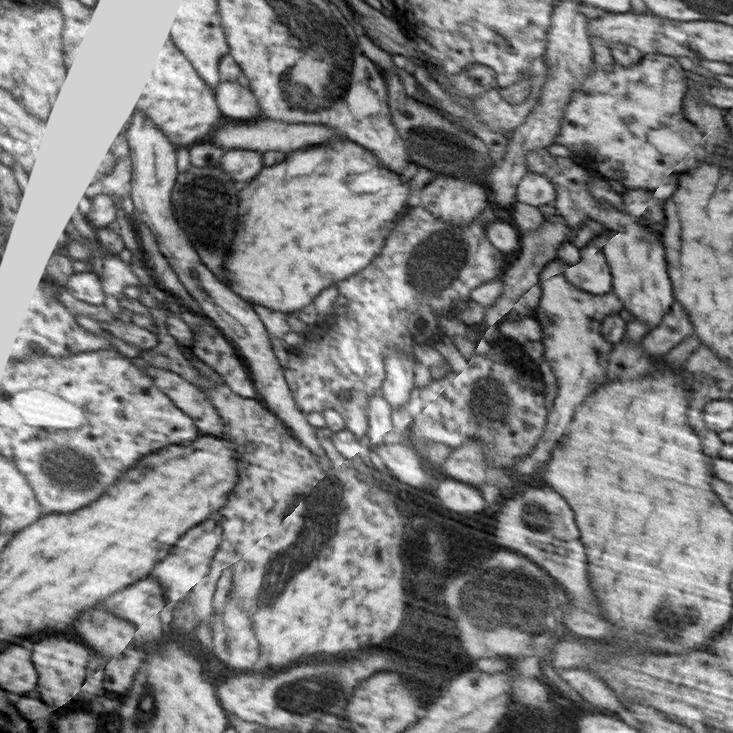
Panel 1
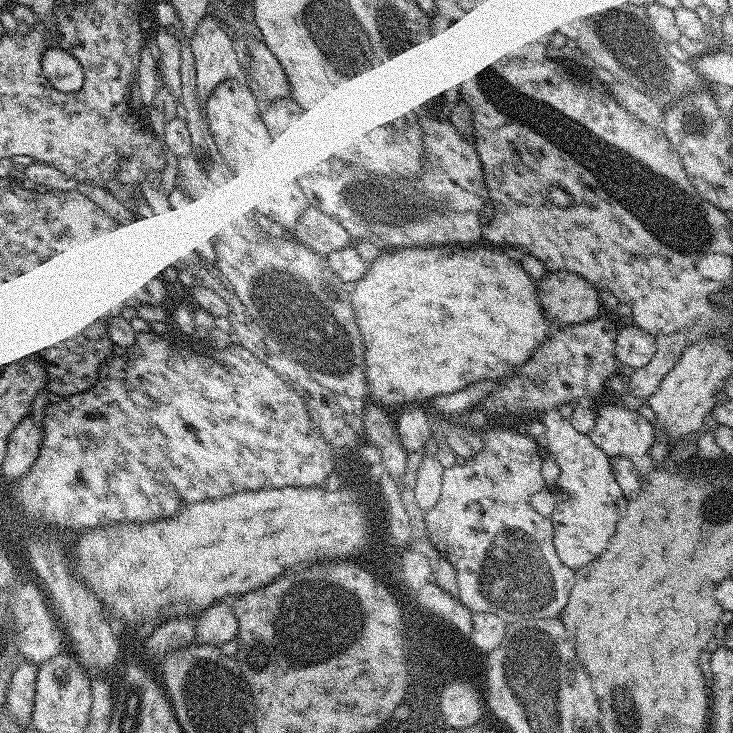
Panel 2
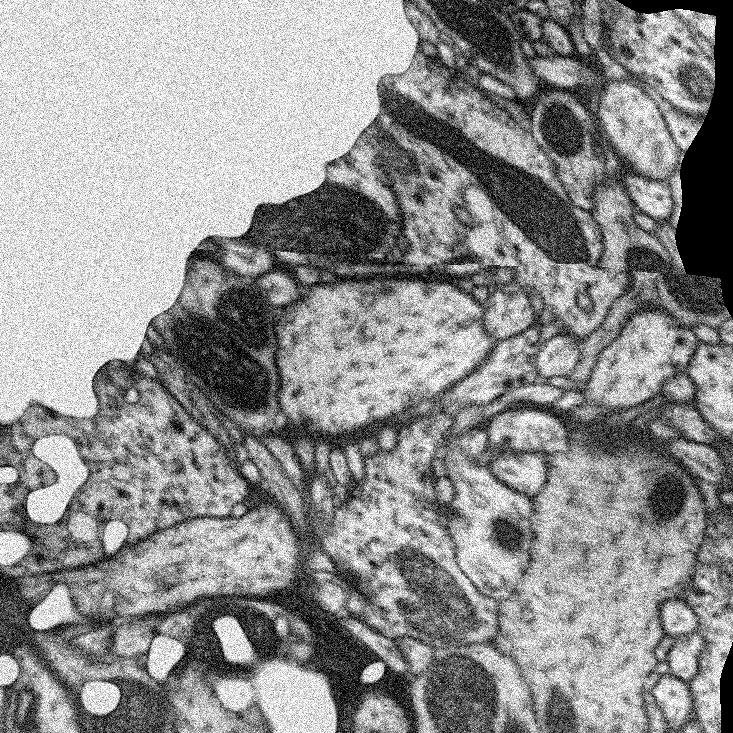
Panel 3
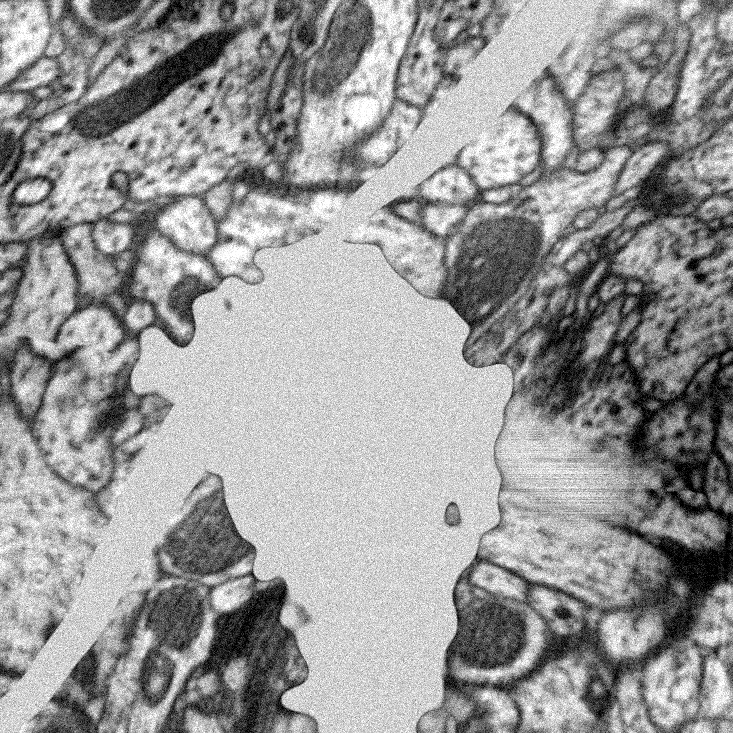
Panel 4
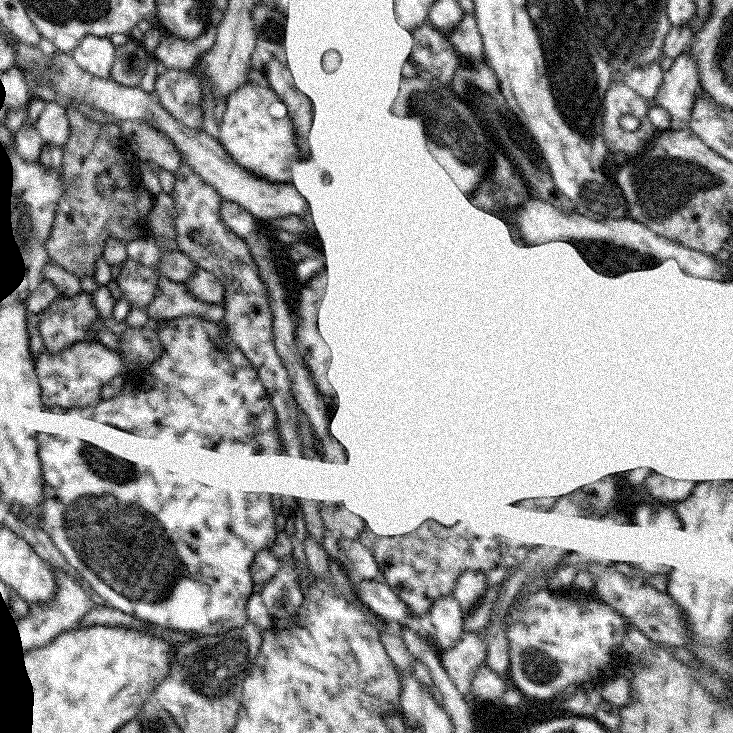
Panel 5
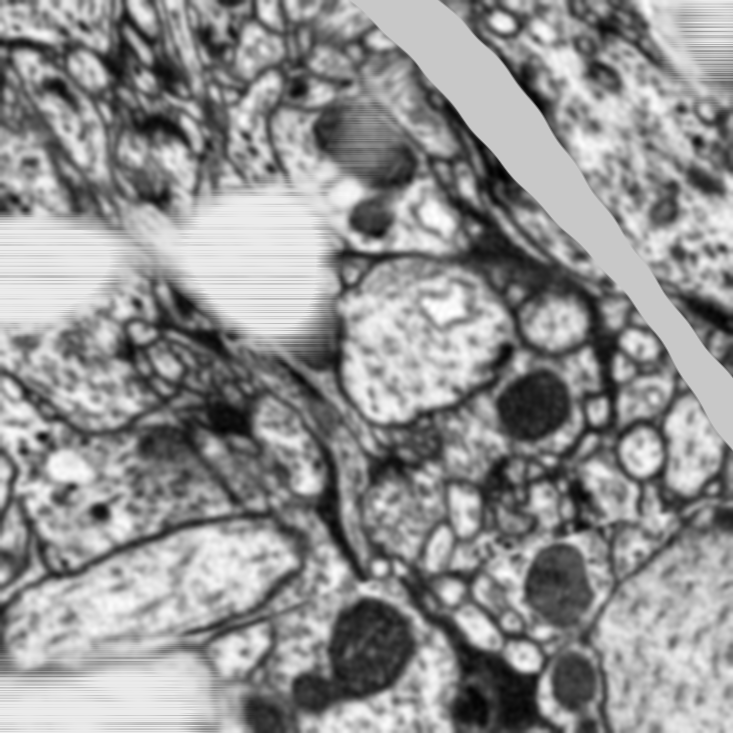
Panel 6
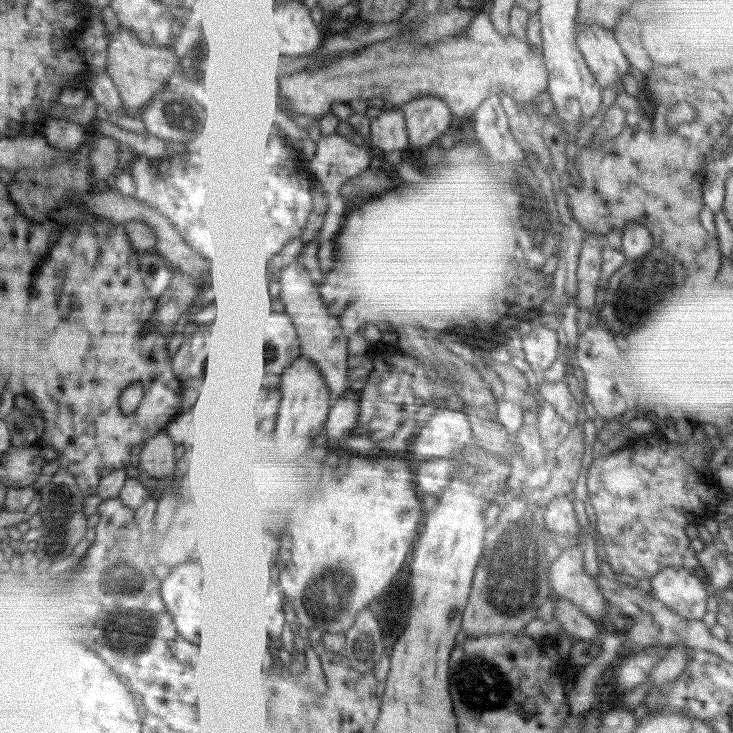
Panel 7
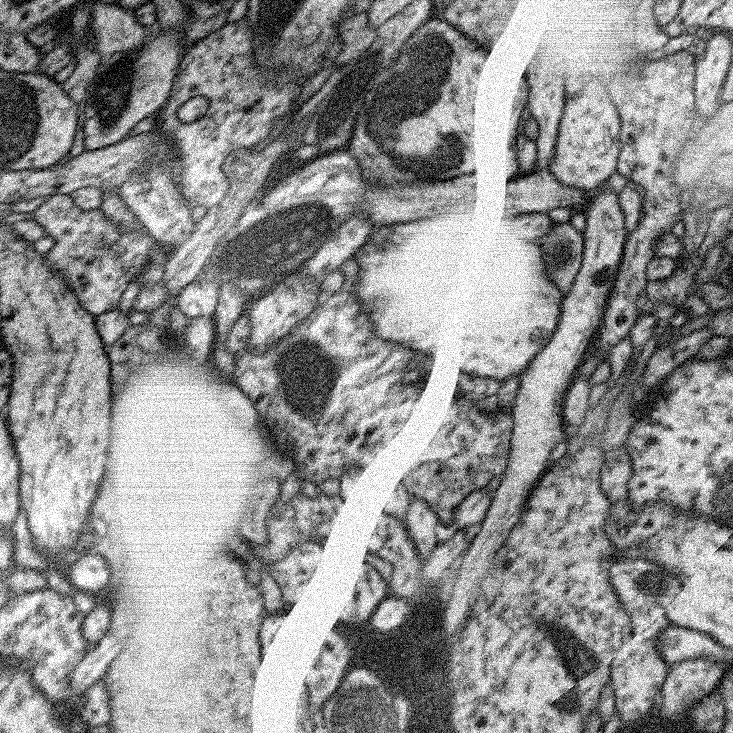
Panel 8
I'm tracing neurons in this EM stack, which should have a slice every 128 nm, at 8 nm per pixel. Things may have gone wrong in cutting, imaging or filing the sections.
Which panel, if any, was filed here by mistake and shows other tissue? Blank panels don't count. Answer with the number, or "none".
7

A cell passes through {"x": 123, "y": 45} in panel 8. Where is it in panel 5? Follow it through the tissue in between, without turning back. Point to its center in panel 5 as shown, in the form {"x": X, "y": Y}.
{"x": 680, "y": 83}

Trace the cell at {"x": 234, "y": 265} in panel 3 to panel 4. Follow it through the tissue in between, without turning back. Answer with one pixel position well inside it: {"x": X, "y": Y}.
{"x": 450, "y": 186}

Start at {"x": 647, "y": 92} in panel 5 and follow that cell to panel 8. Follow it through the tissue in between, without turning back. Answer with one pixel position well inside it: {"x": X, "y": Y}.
{"x": 172, "y": 16}

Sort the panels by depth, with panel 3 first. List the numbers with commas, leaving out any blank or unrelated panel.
3, 2, 4, 6, 1, 8, 5

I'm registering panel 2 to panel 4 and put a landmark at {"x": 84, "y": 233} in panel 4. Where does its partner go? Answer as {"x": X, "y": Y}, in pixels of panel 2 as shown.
{"x": 660, "y": 352}

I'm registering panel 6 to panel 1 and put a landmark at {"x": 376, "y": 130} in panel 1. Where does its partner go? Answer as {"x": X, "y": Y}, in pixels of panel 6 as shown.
{"x": 449, "y": 248}

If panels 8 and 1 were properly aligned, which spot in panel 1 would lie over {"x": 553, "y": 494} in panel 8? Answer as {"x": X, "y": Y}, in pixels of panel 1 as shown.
{"x": 265, "y": 436}

